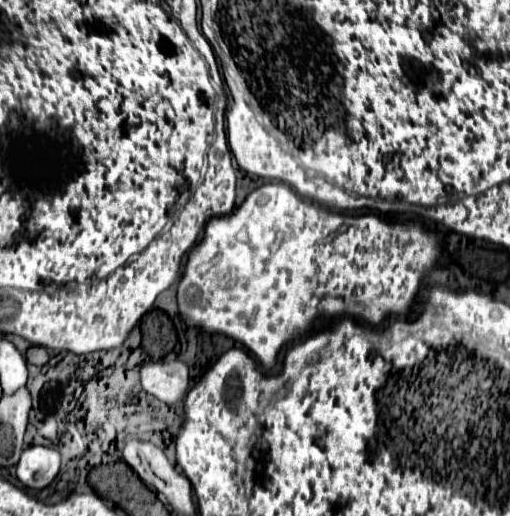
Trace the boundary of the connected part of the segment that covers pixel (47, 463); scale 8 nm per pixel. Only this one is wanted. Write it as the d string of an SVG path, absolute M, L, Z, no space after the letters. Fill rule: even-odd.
M28 447L24 449L18 465L16 475L22 485L30 489L44 489L48 487L60 471L60 451L56 447Z

